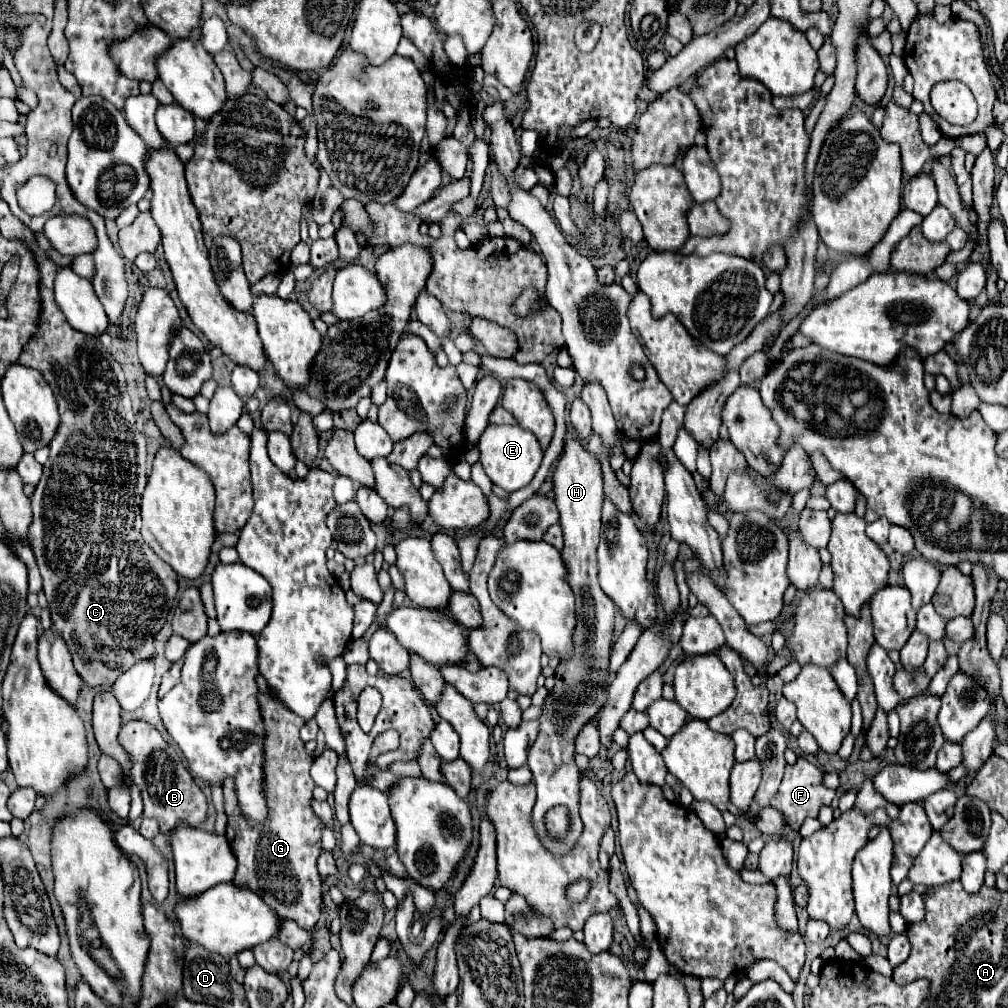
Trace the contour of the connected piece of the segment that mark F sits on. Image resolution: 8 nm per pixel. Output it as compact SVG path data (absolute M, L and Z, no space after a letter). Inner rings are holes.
M800 758L794 766L788 766L788 768L786 768L784 780L782 780L780 785L780 794L776 794L771 800L771 804L773 808L784 812L786 820L790 822L788 826L790 826L794 832L800 830L800 826L802 826L802 822L804 822L806 818L816 818L822 804L832 804L832 800L834 800L834 794L836 794L836 792L834 792L834 790L828 790L828 788L822 784L822 776L824 776L824 772L822 772L814 762L810 762L810 760L806 760L806 758Z

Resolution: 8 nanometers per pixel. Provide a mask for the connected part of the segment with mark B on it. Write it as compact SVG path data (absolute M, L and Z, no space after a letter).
M144 720L126 722L120 730L120 744L132 756L132 780L142 790L144 816L156 818L160 824L160 832L168 834L178 820L184 820L190 826L200 826L206 820L206 796L178 758L176 748L170 746L152 724Z

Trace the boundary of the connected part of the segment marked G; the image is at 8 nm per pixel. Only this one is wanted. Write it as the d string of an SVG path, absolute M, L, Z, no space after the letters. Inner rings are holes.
M260 692L258 700L266 726L264 784L270 822L264 828L250 828L240 814L234 782L224 782L224 812L228 816L226 838L238 860L236 876L232 882L258 894L280 918L292 918L300 928L312 930L320 918L322 908L322 878L316 870L316 860L322 852L320 820L310 808L314 790L310 764L314 756L308 756L304 752L304 742L300 740L300 728L304 726L304 720L292 714L292 710L288 710L282 702L278 702L272 692Z

